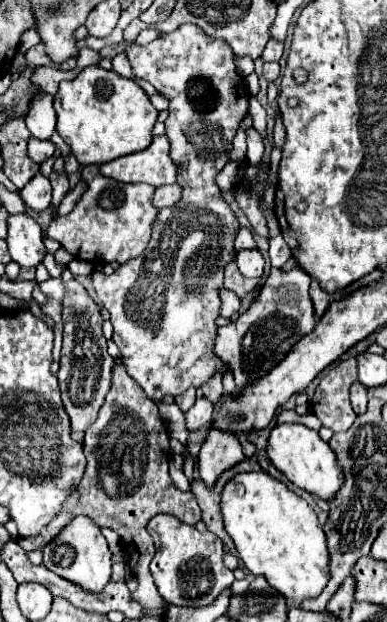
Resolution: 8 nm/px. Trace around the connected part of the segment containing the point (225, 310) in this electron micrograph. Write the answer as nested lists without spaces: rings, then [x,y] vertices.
[[[221,289],[219,295],[221,295],[220,316],[233,317],[237,313],[237,309],[239,309],[239,297],[229,289]]]

